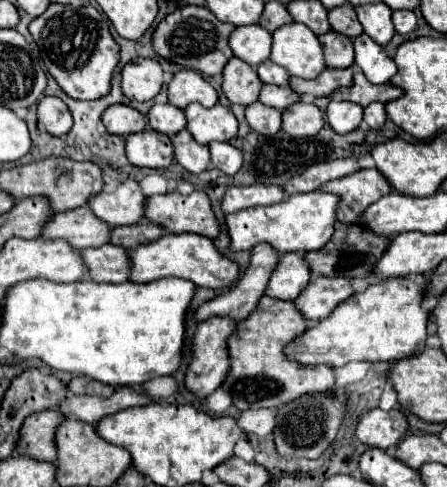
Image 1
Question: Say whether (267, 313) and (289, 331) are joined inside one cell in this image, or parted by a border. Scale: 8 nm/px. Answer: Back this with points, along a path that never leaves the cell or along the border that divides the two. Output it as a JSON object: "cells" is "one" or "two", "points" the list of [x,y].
{"cells":"one","points":[[275,326]]}

